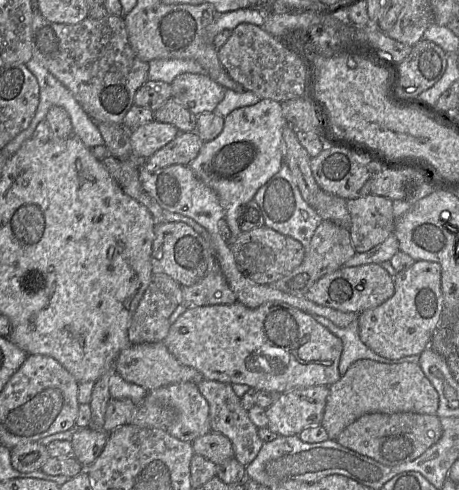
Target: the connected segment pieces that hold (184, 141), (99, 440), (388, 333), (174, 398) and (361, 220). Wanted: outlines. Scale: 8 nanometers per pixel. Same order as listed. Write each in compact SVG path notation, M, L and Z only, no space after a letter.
M196 131L180 132L171 142L145 161L148 169L161 169L171 165L189 165L198 155L204 141Z
M73 427L72 456L85 468L92 464L103 451L109 433L97 431L90 427Z
M416 261L407 270L396 274L392 297L375 308L359 313L361 341L378 355L391 360L420 355L429 347L442 318L441 271L437 262Z
M192 382L174 383L150 390L147 394L149 401L168 406L176 412L176 420L166 429L173 437L192 442L211 431L209 423L209 404L198 389L198 385Z
M369 194L347 200L351 216L349 233L356 252L366 252L394 233L393 200Z

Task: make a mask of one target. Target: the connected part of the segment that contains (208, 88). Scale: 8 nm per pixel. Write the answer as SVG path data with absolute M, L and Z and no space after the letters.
M192 73L176 76L170 85L172 98L196 116L213 112L227 90L208 75Z

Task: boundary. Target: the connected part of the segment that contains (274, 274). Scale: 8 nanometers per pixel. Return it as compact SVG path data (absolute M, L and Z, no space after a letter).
M266 226L242 232L231 243L231 251L240 271L256 284L271 284L288 275L302 263L306 253L298 240Z

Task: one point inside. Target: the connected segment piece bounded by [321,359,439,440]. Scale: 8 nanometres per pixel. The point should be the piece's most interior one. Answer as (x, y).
(368, 386)

